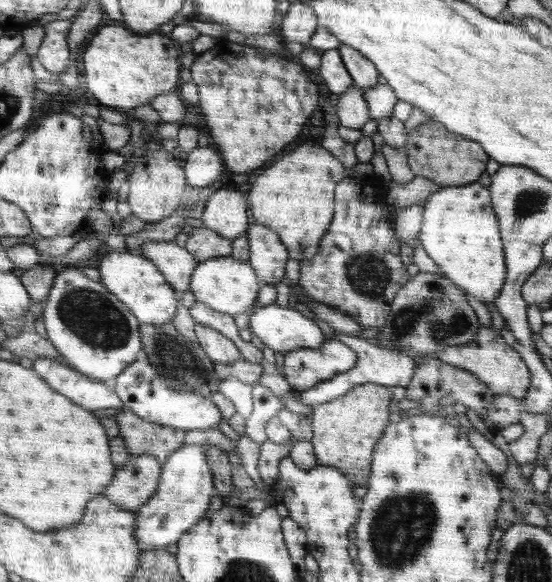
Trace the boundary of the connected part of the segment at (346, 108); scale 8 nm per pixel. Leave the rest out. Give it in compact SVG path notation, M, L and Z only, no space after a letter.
M356 85L349 87L349 91L339 94L337 101L339 125L361 130L363 125L369 121L367 104L368 101L363 99L363 91Z

